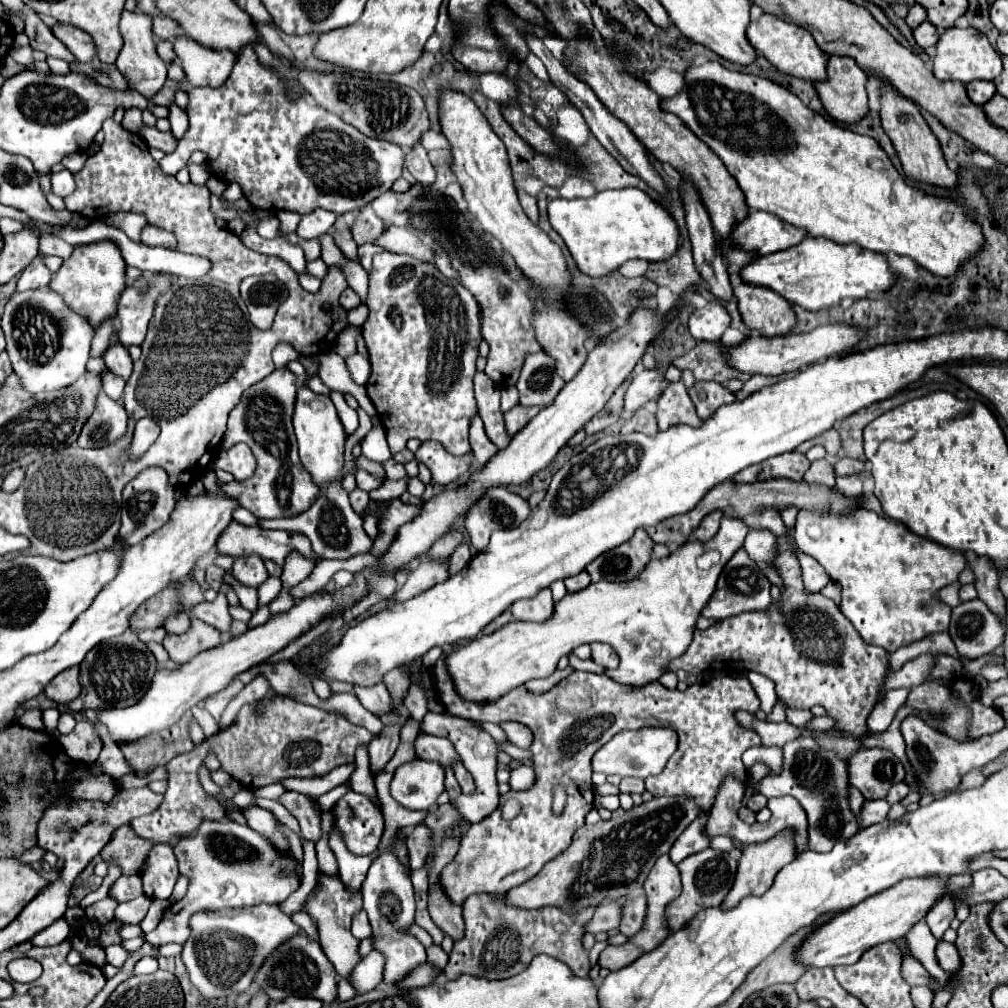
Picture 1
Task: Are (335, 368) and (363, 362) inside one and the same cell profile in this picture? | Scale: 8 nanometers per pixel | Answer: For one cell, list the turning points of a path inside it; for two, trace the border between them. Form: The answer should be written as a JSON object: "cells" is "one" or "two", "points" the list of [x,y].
{"cells":"two","points":[[345,357],[345,361],[347,367],[349,368],[351,377],[353,378],[353,381],[355,381],[355,383],[358,383],[359,385],[365,386]]}

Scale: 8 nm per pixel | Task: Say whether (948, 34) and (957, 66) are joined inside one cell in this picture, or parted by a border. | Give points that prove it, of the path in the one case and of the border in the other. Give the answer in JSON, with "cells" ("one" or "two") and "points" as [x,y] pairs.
{"cells":"one","points":[[956,52]]}

